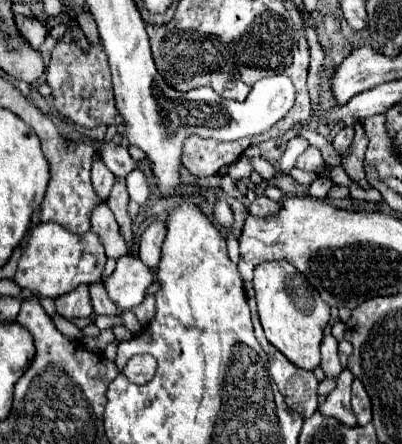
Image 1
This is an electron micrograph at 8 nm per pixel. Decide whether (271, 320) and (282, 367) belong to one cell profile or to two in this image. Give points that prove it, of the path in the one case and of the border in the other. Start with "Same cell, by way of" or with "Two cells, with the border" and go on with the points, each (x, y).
Two cells, with the border (255, 297), (257, 313), (268, 342), (284, 354), (294, 366), (302, 368), (302, 370), (313, 371)

